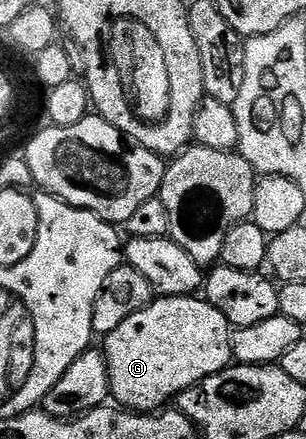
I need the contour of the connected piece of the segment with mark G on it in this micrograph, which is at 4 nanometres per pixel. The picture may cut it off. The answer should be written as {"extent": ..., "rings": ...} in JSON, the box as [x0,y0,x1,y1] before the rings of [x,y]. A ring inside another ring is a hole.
{"extent":[103,297,233,414],"rings":[[[158,297],[147,308],[135,312],[135,316],[123,320],[115,332],[104,335],[103,353],[109,369],[109,393],[112,401],[120,409],[139,414],[160,411],[166,404],[172,403],[178,394],[230,365],[233,362],[232,339],[231,327],[223,312],[205,301],[204,297]]]}

